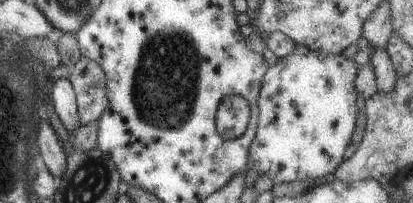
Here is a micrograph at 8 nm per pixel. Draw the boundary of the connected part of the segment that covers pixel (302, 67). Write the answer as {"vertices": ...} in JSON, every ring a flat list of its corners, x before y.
{"vertices":[[314,51,304,55,289,54,279,58,275,66,268,67,259,90,257,131,249,148,252,168,258,169,259,176,270,178,274,184,302,180,311,186,316,178,335,171,343,161,344,150,351,144,357,121,355,78,358,71,358,64,342,53,321,55]]}

